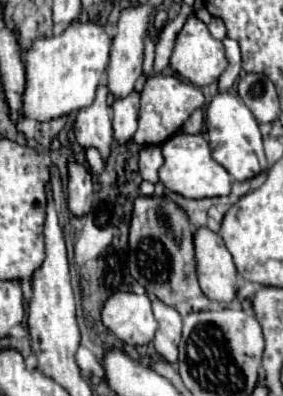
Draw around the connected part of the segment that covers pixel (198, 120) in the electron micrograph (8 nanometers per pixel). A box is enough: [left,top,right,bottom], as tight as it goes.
[182,109,204,134]

